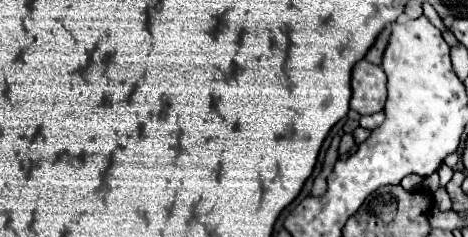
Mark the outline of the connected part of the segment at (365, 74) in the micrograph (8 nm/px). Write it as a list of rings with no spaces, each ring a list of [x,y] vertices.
[[[361,59],[353,67],[351,89],[353,89],[351,109],[355,109],[361,115],[373,115],[381,111],[387,101],[385,73],[379,65],[369,63],[367,59]]]

